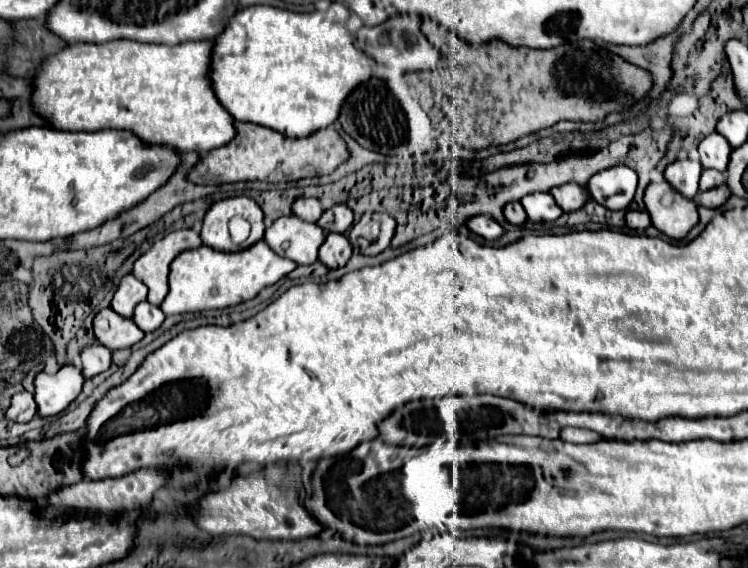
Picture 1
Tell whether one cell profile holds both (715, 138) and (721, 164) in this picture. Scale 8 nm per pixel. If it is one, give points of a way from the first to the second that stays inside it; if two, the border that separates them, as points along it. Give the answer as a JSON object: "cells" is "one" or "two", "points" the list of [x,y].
{"cells":"one","points":[[722,162]]}

